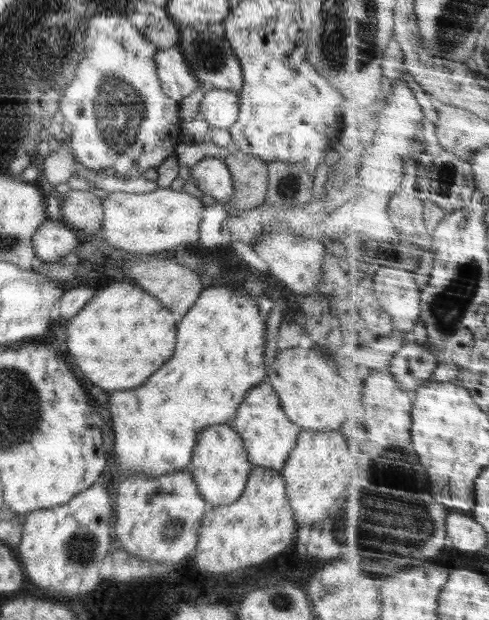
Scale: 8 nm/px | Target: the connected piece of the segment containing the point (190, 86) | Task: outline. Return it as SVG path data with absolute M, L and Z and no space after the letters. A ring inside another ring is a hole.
M177 46L164 51L156 51L154 62L162 92L168 95L168 98L179 103L199 88L199 80L190 70Z

